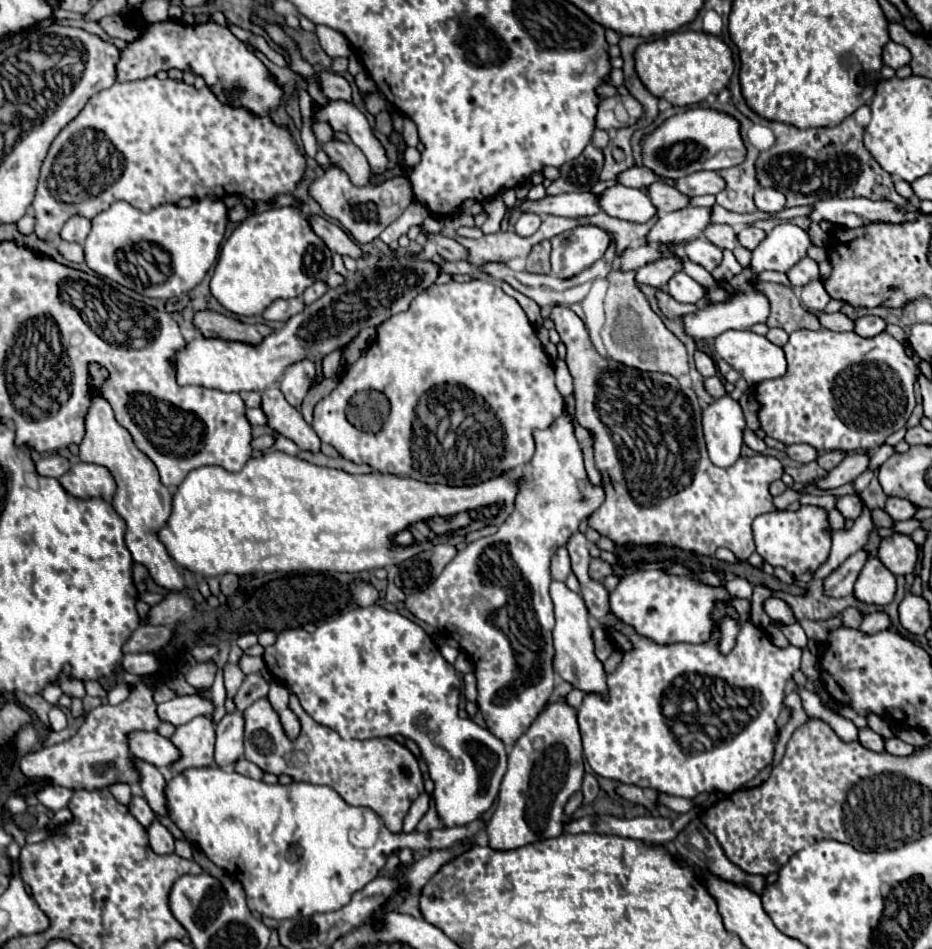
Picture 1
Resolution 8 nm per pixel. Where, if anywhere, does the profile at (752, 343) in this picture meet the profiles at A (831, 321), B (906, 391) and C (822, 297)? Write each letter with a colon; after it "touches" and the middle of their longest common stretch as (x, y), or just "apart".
A: apart
B: touches (776, 378)
C: apart

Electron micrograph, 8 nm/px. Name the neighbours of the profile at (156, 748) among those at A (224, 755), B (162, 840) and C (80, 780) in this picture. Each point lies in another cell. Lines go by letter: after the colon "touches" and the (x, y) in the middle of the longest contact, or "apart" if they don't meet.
A: apart
B: apart
C: touches (135, 730)

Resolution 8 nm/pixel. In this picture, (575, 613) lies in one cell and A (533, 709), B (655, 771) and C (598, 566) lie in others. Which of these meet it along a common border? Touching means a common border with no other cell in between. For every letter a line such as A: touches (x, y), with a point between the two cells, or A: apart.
A: touches (553, 626)
B: touches (598, 694)
C: apart

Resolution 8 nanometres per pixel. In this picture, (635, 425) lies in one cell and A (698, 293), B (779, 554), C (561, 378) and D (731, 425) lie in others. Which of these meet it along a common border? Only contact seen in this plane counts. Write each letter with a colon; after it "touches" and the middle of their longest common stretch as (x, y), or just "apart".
A: apart
B: touches (751, 527)
C: touches (570, 374)
D: touches (707, 450)

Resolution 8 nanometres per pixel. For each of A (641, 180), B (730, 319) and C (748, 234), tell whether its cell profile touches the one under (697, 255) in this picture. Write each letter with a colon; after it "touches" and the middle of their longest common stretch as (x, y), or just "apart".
A: apart
B: apart
C: apart

